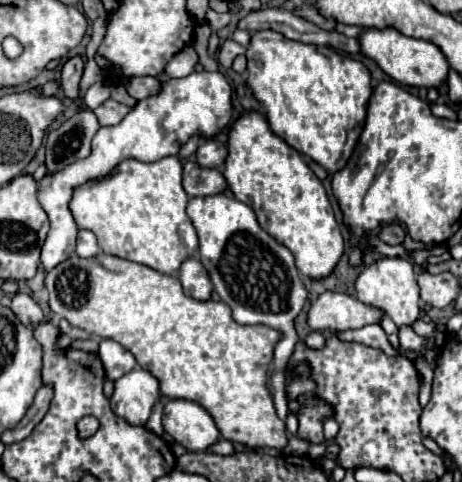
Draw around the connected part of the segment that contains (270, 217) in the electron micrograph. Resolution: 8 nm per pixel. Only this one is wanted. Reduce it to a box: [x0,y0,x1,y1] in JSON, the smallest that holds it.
[222,110,344,278]

